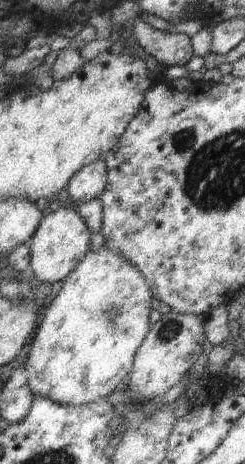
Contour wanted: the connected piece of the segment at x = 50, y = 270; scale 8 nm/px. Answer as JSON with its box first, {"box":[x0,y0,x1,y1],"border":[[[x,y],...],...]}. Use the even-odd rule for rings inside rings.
{"box":[30,206,92,283],"border":[[[71,206],[61,207],[43,217],[37,232],[30,241],[30,268],[35,279],[43,283],[59,282],[73,272],[91,248],[92,233],[83,218]]]}

